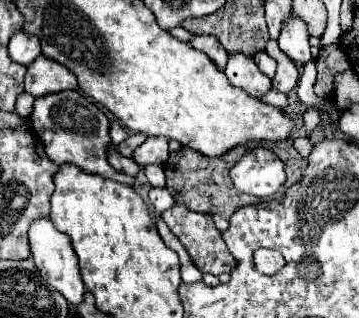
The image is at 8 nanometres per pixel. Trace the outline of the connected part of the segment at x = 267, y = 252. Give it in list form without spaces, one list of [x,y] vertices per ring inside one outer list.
[[[257,249],[253,261],[255,261],[255,269],[265,275],[279,273],[281,267],[285,265],[283,255],[279,251],[271,251],[271,249]]]

